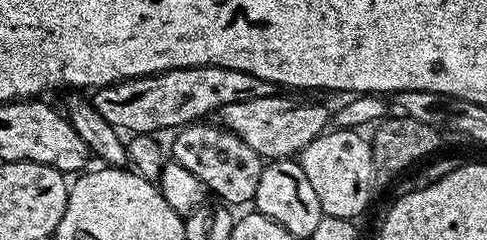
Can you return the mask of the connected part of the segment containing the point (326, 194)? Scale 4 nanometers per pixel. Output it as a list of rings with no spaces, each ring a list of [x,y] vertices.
[[[332,128],[317,136],[310,144],[306,144],[306,148],[298,155],[302,172],[306,172],[314,193],[318,195],[318,204],[322,204],[324,213],[329,218],[359,219],[359,214],[367,208],[368,201],[372,198],[372,178],[374,179],[372,144],[365,135],[364,138],[362,135],[360,130]]]

